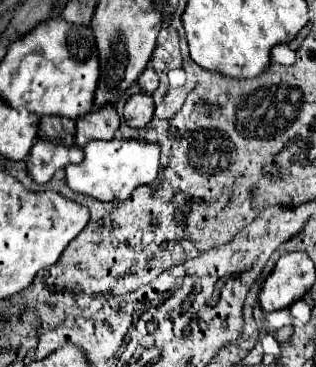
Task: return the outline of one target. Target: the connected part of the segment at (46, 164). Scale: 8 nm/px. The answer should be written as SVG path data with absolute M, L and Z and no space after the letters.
M39 138L27 158L27 170L37 184L45 184L53 178L57 168L83 162L83 158L85 158L83 148L75 144L67 146L63 142L51 142L47 138Z

